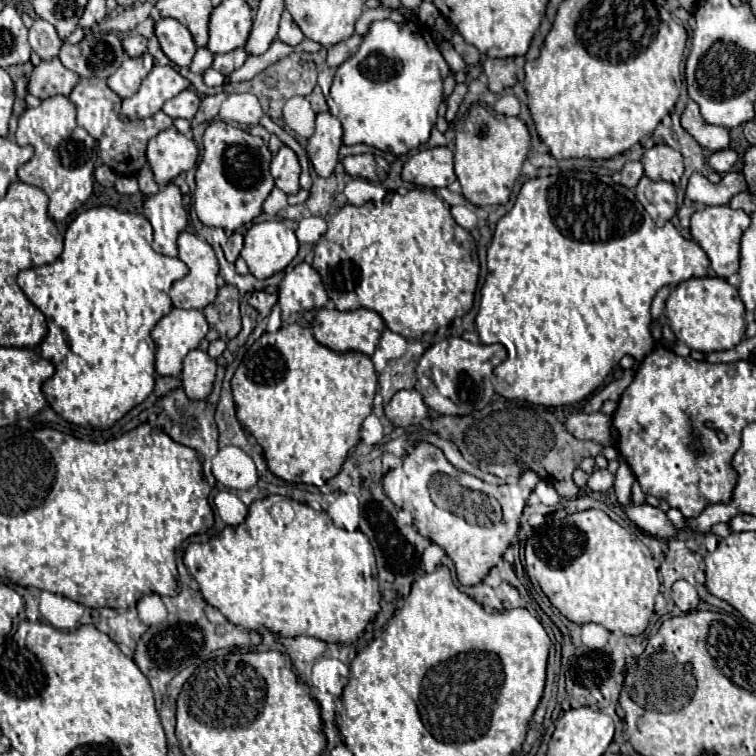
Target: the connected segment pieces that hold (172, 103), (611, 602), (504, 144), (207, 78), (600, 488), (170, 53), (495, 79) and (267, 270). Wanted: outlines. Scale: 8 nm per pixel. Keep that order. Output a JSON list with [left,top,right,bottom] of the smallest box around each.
[[162,89,200,119],[524,509,660,635],[454,103,530,207],[202,69,224,87],[588,469,614,493],[154,19,196,67],[482,59,516,93],[240,221,298,279]]

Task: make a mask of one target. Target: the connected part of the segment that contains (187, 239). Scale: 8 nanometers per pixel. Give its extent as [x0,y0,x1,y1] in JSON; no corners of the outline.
[170,231,218,309]

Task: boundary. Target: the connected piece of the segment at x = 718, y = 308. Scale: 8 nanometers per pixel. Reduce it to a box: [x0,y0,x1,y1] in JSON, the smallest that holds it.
[664,277,746,353]

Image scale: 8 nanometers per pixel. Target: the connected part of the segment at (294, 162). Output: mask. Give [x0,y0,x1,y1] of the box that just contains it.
[272,145,300,195]

